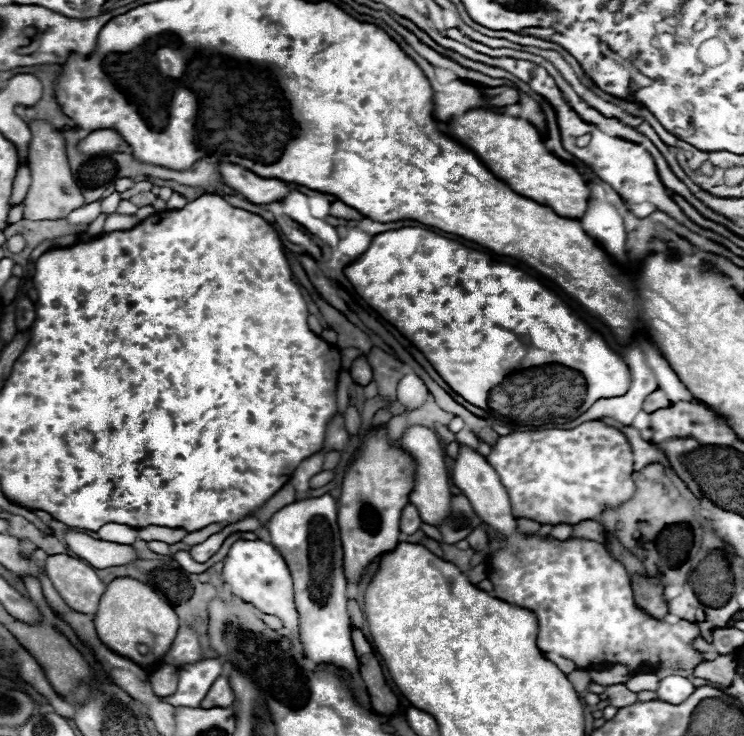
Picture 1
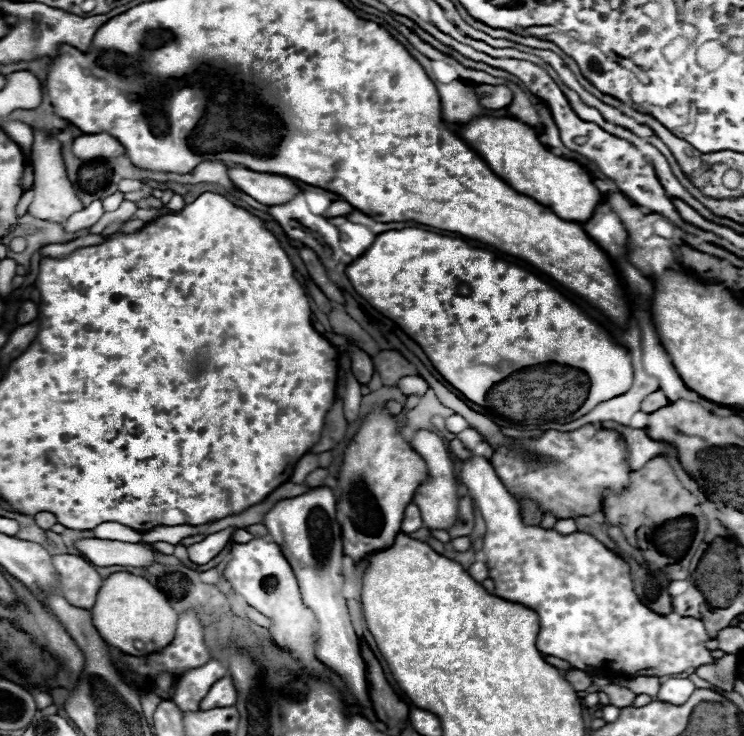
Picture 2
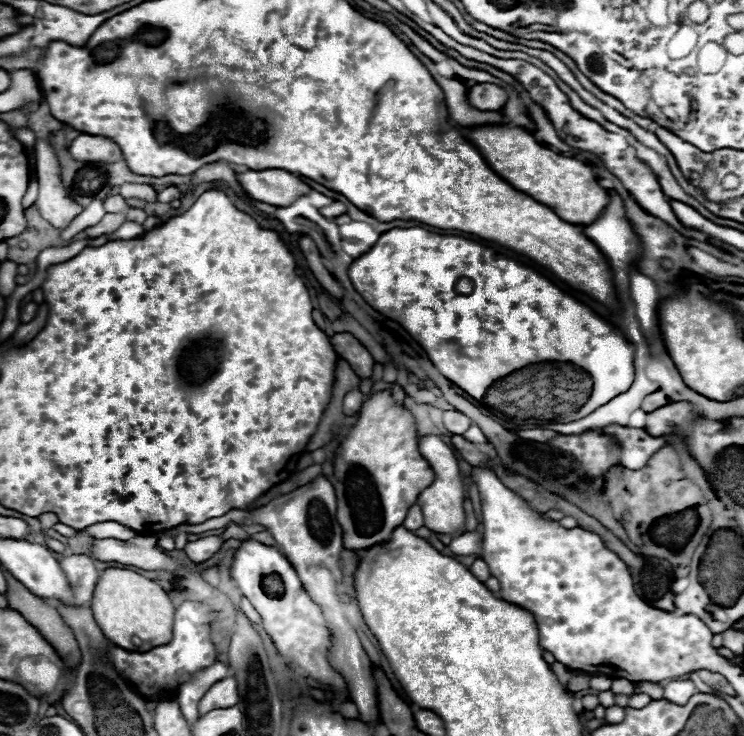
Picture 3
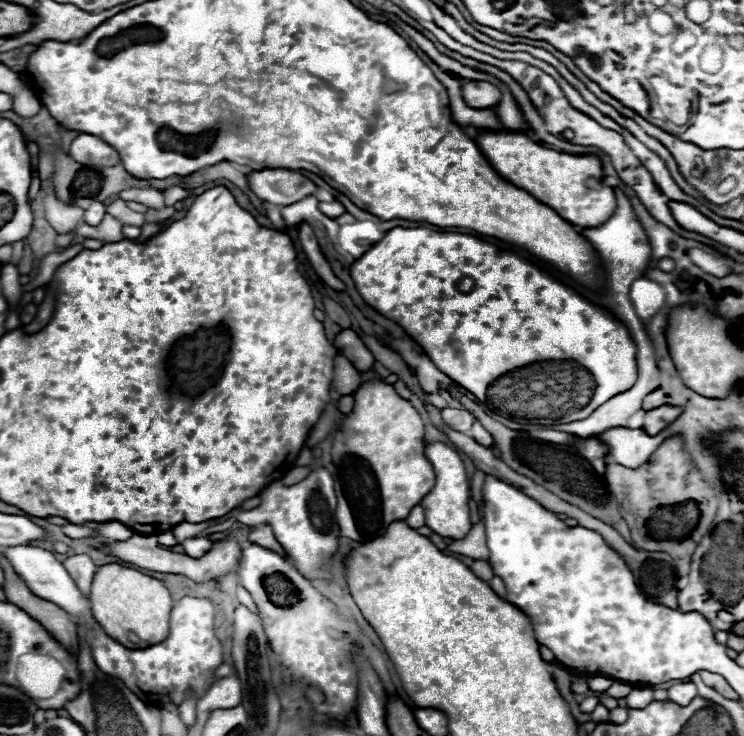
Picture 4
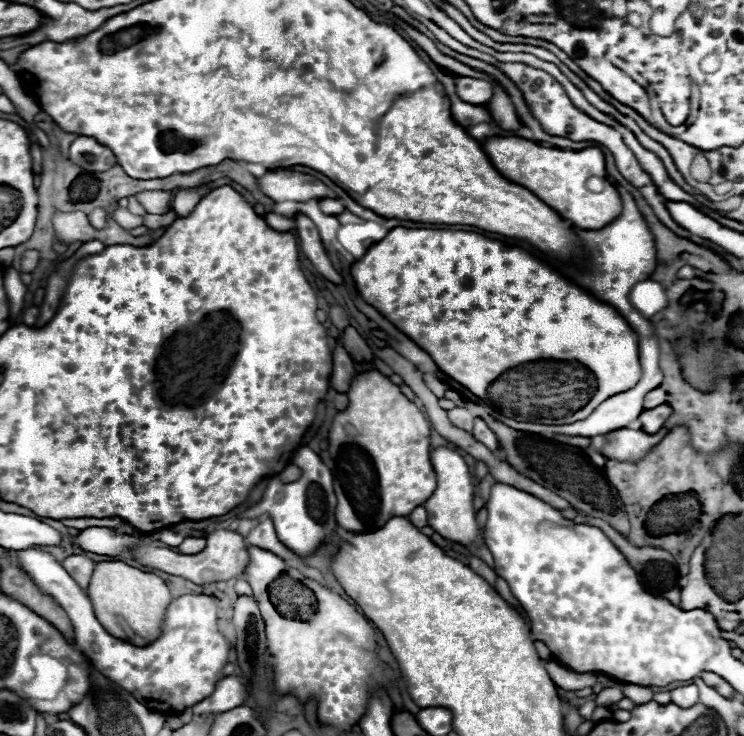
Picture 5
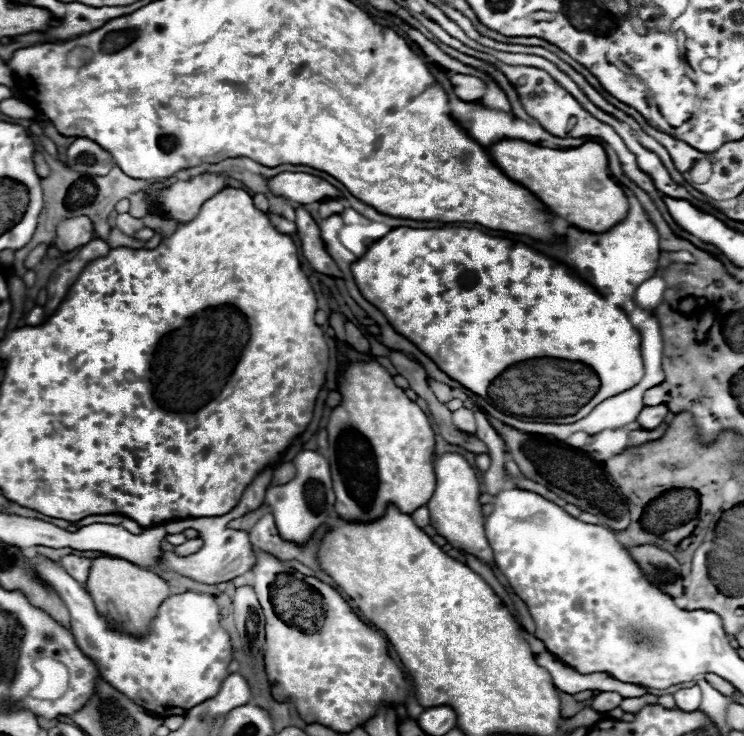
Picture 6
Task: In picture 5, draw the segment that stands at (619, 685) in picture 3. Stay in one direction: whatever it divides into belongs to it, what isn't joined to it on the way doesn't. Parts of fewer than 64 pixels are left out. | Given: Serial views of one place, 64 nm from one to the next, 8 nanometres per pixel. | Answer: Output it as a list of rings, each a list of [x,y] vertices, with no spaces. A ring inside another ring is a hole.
[[[604,688],[604,690],[596,696],[596,706],[606,706],[606,708],[610,708],[612,704],[620,702],[622,698],[624,698],[624,694],[622,694],[620,688]]]

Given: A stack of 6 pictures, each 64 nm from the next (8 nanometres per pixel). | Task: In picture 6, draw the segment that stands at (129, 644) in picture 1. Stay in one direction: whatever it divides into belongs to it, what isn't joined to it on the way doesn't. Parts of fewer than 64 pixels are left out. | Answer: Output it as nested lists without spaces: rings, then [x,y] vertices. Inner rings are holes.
[[[108,554],[92,560],[86,590],[92,596],[94,606],[98,608],[100,614],[104,614],[112,624],[122,624],[120,628],[126,628],[132,634],[144,634],[158,606],[170,596],[168,584],[158,574],[144,570],[124,558]]]

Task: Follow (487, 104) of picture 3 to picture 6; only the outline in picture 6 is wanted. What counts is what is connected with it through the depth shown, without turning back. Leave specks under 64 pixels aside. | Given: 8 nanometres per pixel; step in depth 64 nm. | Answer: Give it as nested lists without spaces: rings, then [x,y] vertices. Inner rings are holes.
[[[452,74],[450,82],[454,86],[454,94],[458,94],[458,98],[462,98],[464,102],[472,102],[474,98],[482,98],[482,94],[486,90],[486,84],[476,76]]]

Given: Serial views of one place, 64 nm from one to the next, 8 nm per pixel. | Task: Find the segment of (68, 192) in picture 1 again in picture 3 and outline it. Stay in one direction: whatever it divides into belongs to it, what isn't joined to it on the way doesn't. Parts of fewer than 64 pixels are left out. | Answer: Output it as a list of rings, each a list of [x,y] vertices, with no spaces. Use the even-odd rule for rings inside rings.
[[[44,140],[34,144],[36,158],[36,180],[38,180],[38,200],[36,206],[54,228],[64,230],[82,212],[82,206],[72,202],[60,180],[60,166],[52,146]]]

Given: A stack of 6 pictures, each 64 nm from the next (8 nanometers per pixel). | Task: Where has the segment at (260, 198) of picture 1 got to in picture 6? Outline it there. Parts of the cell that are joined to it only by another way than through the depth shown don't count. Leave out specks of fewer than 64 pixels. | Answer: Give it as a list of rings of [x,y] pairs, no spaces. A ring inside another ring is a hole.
[[[282,172],[274,178],[268,178],[268,186],[276,196],[284,196],[298,204],[312,204],[342,196],[342,192],[330,182],[304,172]]]

